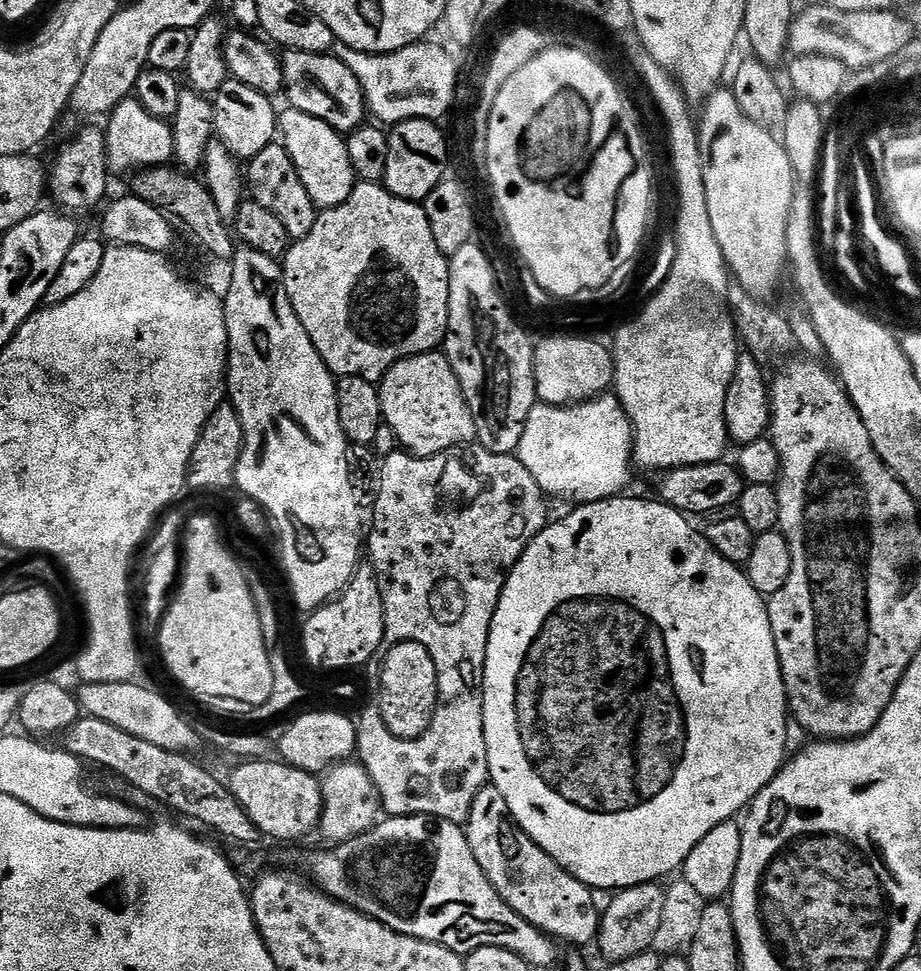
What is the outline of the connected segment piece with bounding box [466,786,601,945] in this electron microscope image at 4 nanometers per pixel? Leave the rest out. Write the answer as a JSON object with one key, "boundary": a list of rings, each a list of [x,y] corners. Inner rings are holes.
{"boundary":[[[485,786],[476,795],[472,803],[472,809],[466,821],[466,831],[470,850],[474,850],[474,858],[478,866],[482,866],[482,874],[494,886],[494,890],[517,912],[526,922],[530,922],[535,928],[548,933],[549,937],[557,941],[565,940],[568,944],[588,944],[597,939],[600,932],[601,913],[594,906],[592,889],[583,884],[578,878],[574,878],[550,854],[546,854],[532,839],[526,835],[510,814],[510,806],[506,806],[506,798],[497,788]]]}

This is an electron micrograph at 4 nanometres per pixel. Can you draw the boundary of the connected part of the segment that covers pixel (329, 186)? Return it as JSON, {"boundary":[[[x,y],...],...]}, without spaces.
{"boundary":[[[291,106],[285,109],[285,112],[284,109],[282,112],[282,129],[287,133],[287,137],[282,143],[292,156],[294,166],[302,178],[302,186],[306,186],[306,194],[310,194],[310,198],[320,210],[345,204],[358,183],[345,137],[326,126],[326,122],[310,118],[310,114],[302,114]]]}

